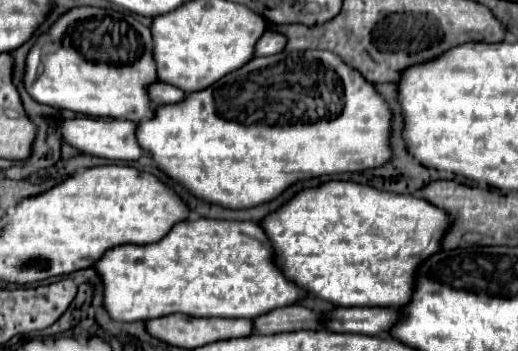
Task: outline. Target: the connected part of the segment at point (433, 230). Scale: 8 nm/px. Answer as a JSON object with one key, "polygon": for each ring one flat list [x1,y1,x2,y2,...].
{"polygon":[[327,181,301,189,277,211,259,221,281,273,309,295,339,307,401,307,411,297,411,285,419,261,439,251,439,241,449,225,445,211,415,195,377,191,353,181]]}

